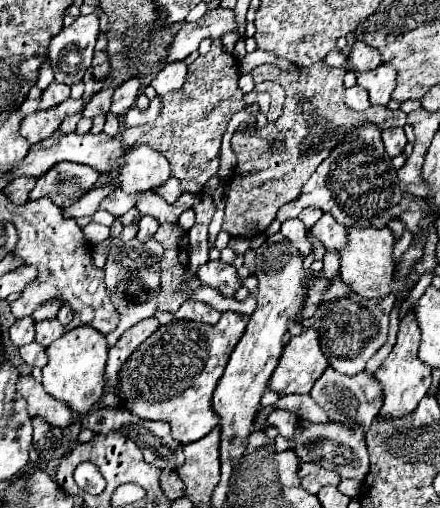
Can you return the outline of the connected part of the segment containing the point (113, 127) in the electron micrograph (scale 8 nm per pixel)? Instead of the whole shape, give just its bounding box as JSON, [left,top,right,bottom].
[104,113,120,137]

